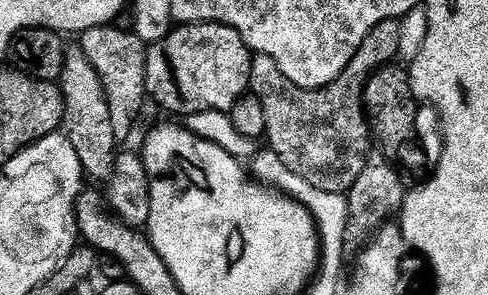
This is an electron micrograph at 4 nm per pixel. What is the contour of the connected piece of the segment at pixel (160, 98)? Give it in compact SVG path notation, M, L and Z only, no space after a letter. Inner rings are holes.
M214 20L198 24L177 24L170 27L163 38L152 41L145 50L145 91L150 101L154 100L169 112L178 112L181 118L202 112L219 110L228 112L235 98L239 98L249 87L251 49L231 26Z

